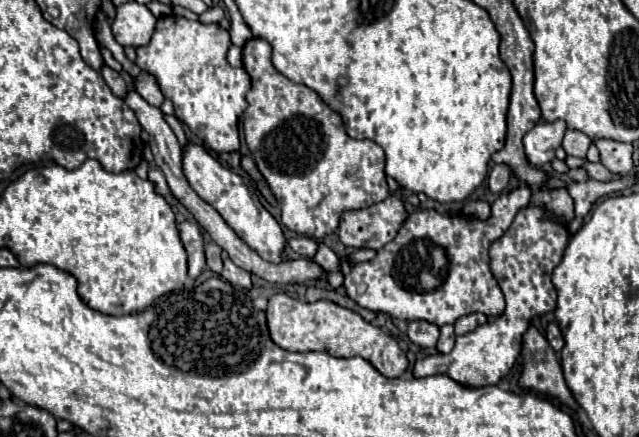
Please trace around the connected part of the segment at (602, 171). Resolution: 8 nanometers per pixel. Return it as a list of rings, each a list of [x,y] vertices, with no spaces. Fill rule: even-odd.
[[[586,160],[584,170],[590,174],[590,178],[598,178],[598,180],[610,180],[610,178],[612,178],[612,174],[610,174],[610,172],[606,170],[606,166],[602,166],[602,164],[592,164],[592,162]]]

